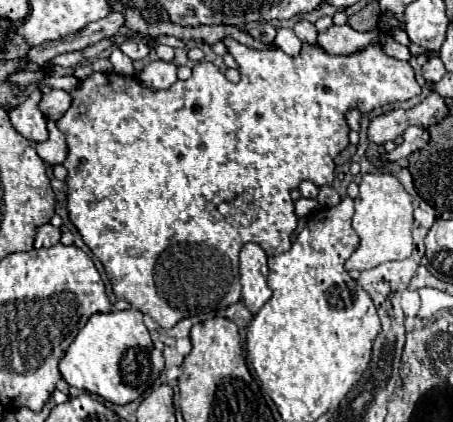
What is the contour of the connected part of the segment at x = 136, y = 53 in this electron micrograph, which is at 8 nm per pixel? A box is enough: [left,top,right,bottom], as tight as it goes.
[119,40,151,60]

